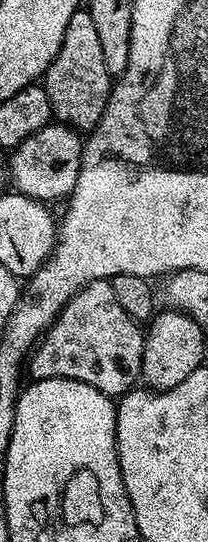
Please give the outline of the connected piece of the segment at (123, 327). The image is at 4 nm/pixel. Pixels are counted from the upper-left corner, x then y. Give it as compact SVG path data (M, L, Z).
M111 281L91 282L80 289L69 302L62 307L58 317L52 322L52 325L44 331L38 345L33 349L30 357L26 362L27 373L32 373L33 379L38 378L69 378L70 380L82 380L82 384L90 384L94 388L98 388L98 392L109 396L123 396L137 385L140 378L140 365L142 364L142 352L144 351L144 335L145 331L133 320L126 308L122 308L122 304L118 304L118 299L114 297L114 288Z

